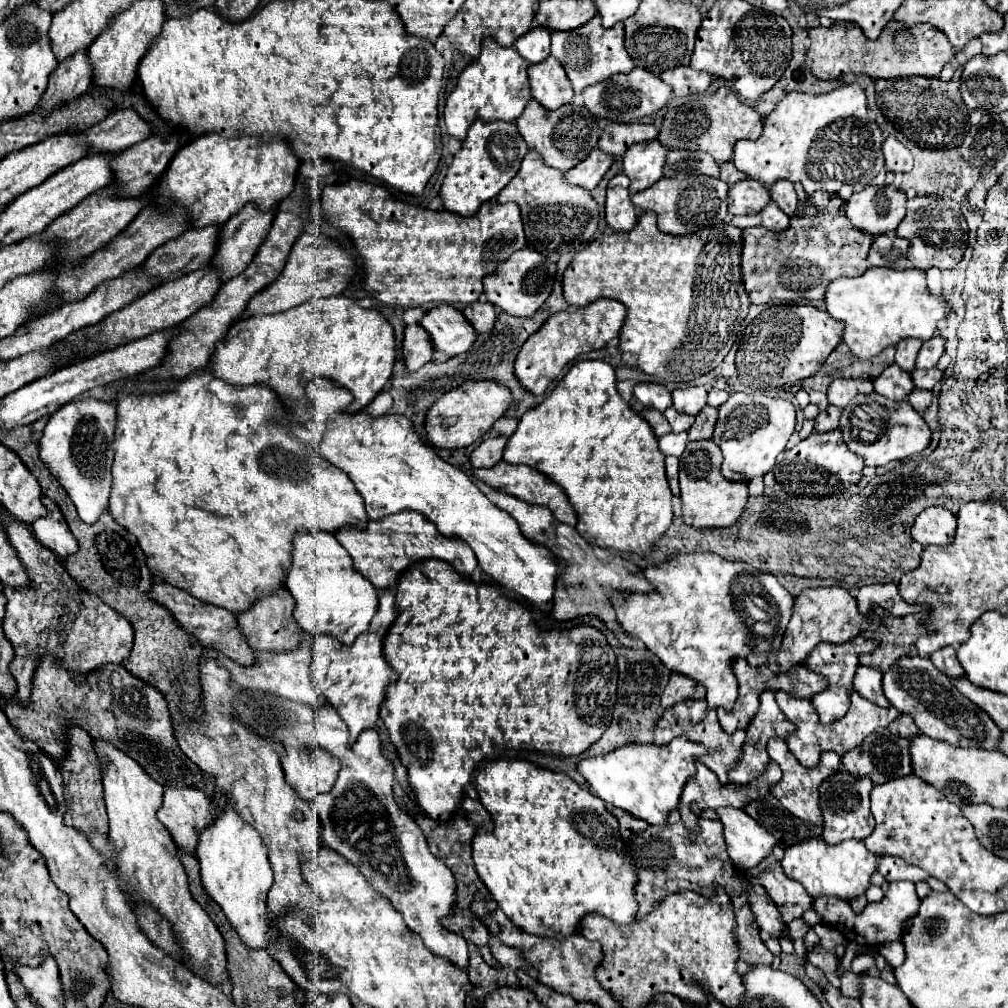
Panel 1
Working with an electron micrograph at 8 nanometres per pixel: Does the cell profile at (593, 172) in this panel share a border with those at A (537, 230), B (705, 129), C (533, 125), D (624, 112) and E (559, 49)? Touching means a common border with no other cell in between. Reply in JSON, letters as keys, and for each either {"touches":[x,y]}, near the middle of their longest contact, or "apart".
{"A":{"touches":[575,184]},"B":"apart","C":{"touches":[581,160]},"D":"apart","E":"apart"}

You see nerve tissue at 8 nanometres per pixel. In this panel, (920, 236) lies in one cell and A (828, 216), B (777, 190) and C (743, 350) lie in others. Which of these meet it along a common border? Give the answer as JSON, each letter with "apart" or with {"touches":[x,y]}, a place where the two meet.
{"A":"apart","B":"apart","C":"apart"}

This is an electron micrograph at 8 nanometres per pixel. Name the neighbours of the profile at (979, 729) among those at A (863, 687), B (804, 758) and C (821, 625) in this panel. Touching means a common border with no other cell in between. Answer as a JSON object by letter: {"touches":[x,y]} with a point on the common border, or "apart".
{"A":{"touches":[883,692]},"B":{"touches":[895,708]},"C":"apart"}

